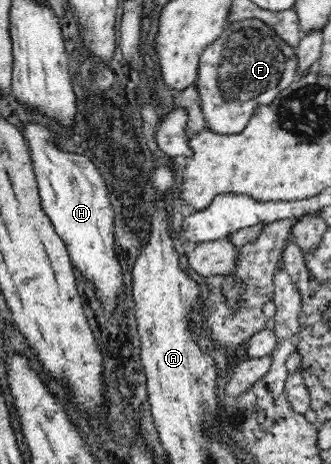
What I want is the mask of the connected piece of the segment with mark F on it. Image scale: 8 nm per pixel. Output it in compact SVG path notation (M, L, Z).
M247 19L228 23L222 35L204 50L199 60L195 85L206 128L218 134L240 134L256 108L270 104L290 86L296 70L296 49L292 49L264 21Z

